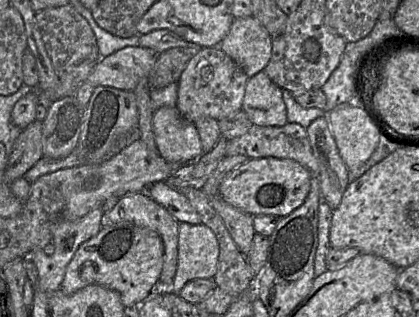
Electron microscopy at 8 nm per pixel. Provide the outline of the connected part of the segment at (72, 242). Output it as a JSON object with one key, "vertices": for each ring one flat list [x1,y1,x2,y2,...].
{"vertices":[[96,206,82,218,75,221,57,220,51,224,52,240,43,249,34,249,28,253,29,258,36,265,38,270,38,288,45,292,52,292,60,289,64,279,67,265,73,258,79,246,95,236,101,229,101,217,103,211]]}

